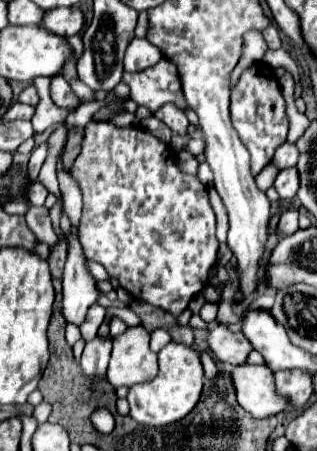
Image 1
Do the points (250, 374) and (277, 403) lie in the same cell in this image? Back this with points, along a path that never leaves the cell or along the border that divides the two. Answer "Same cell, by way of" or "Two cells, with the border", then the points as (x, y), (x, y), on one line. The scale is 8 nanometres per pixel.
Same cell, by way of (264, 389)

